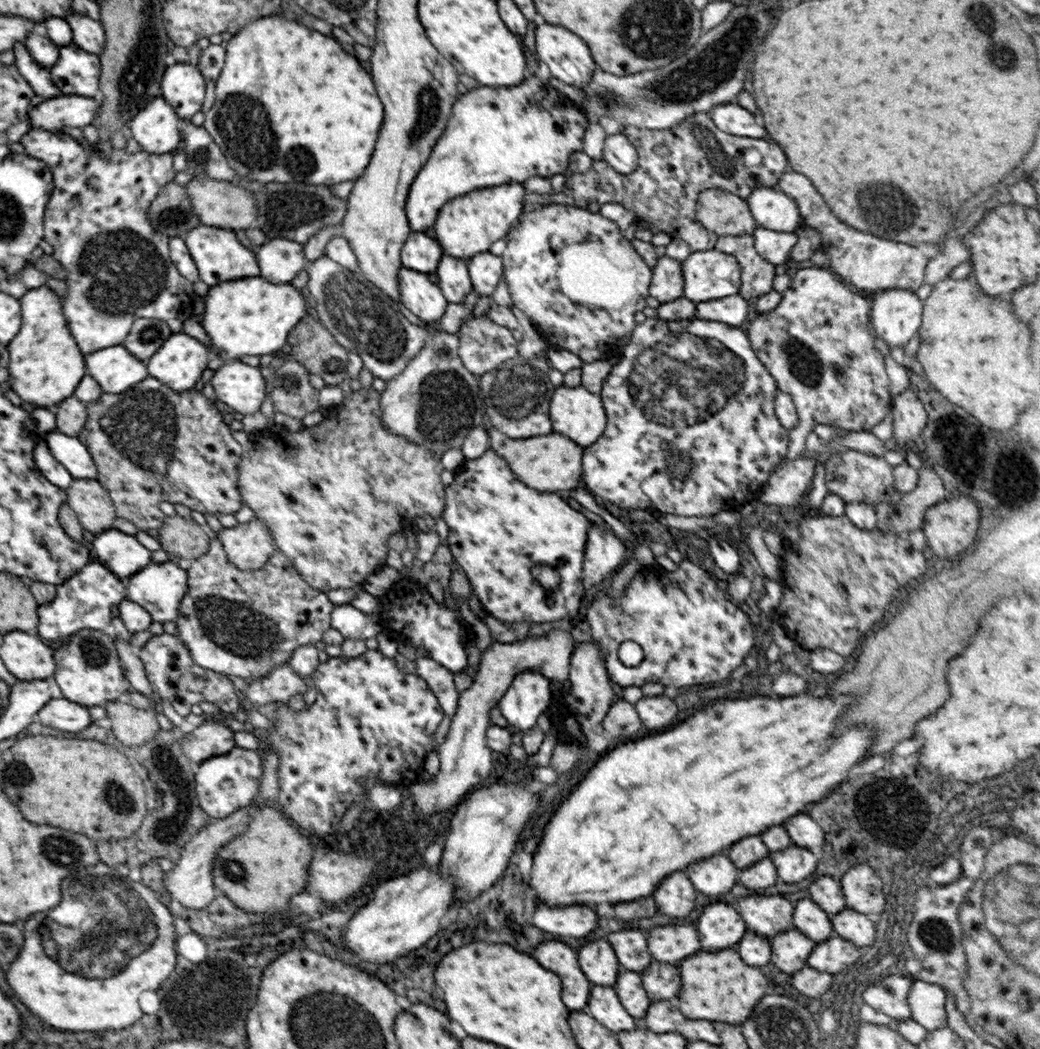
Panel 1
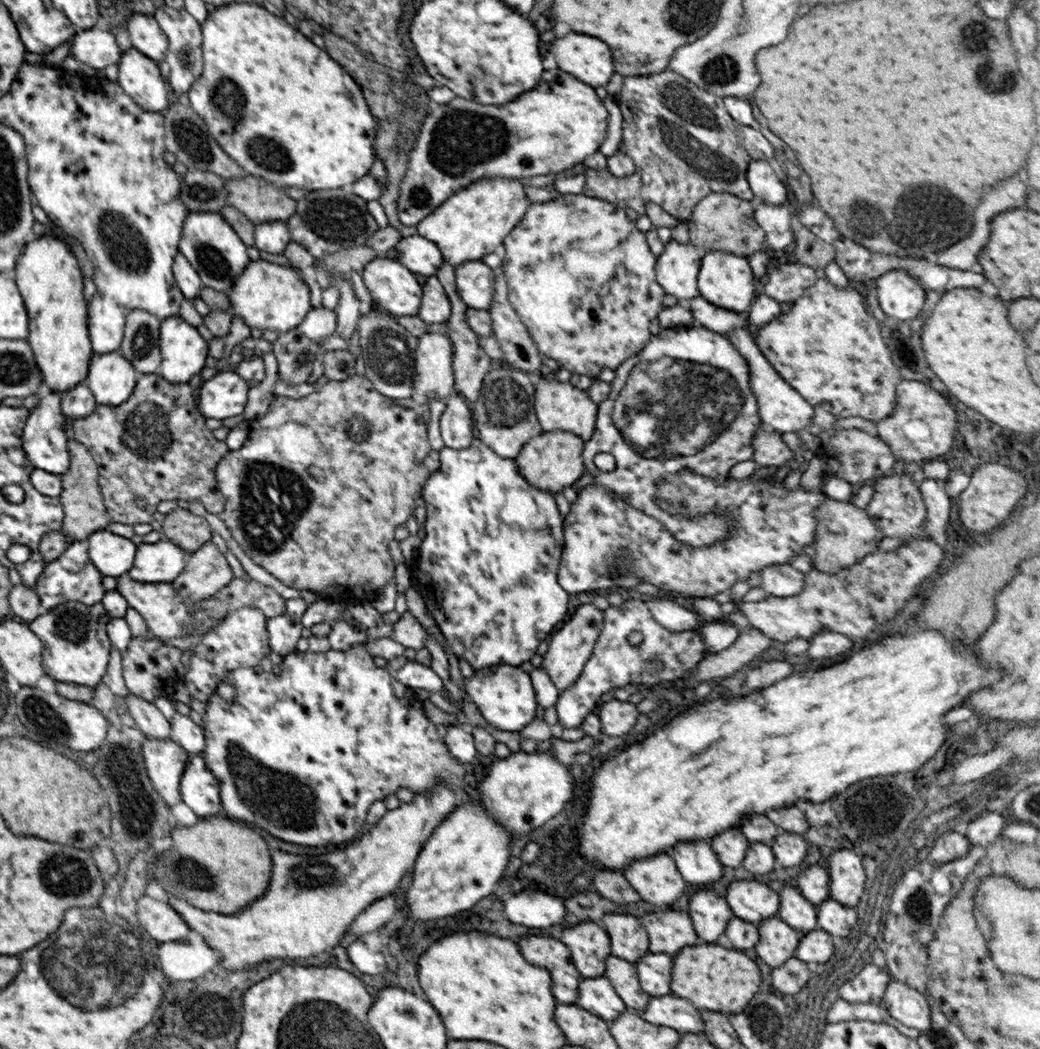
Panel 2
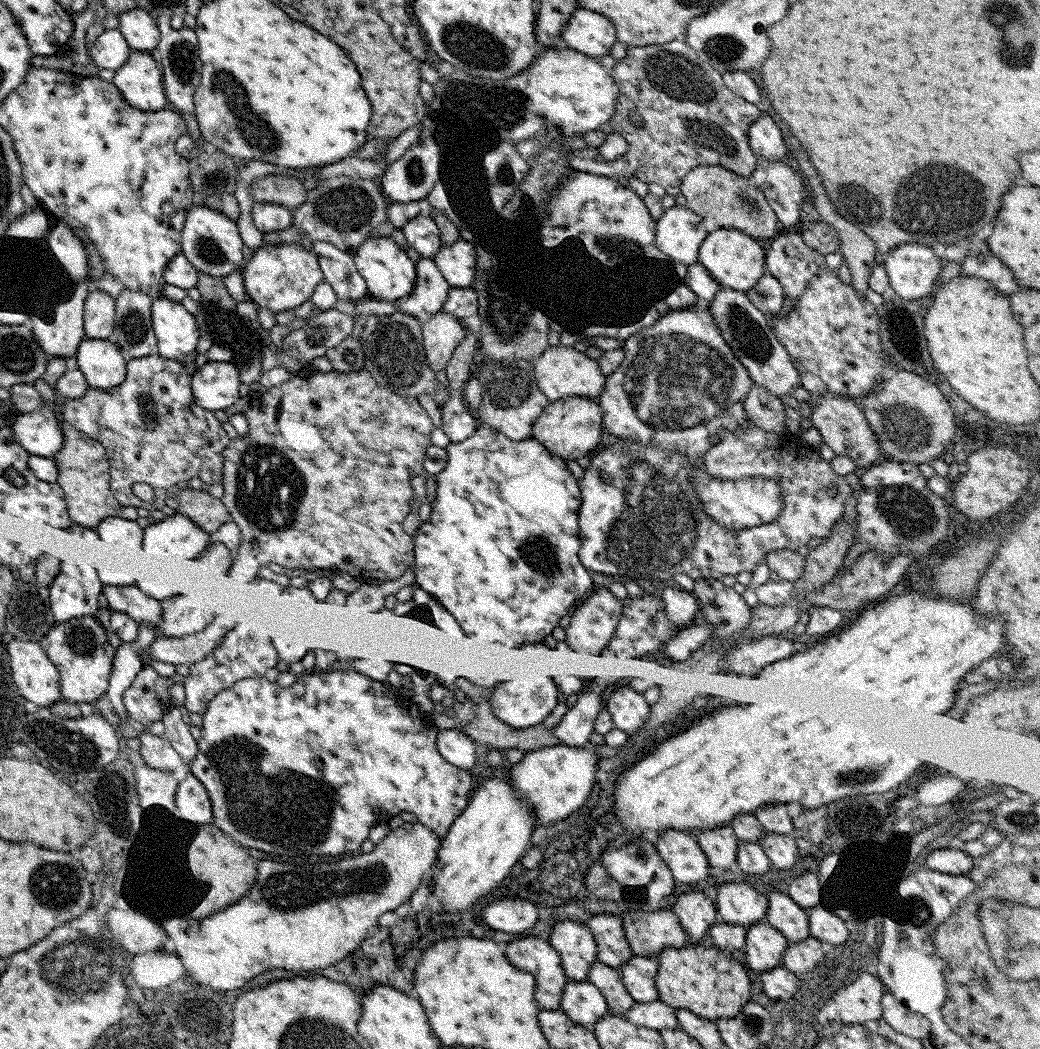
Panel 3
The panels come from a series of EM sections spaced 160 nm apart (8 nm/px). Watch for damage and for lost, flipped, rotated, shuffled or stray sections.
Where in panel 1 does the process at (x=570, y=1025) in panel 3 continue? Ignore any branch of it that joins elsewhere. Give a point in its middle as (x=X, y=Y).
(x=590, y=1036)

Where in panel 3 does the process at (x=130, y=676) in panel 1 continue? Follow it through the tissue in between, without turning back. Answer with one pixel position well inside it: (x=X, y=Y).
(x=156, y=751)

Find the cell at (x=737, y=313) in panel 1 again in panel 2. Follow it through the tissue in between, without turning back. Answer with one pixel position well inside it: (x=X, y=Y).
(x=717, y=320)

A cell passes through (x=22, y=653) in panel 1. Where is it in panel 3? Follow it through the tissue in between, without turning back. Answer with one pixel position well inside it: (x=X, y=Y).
(x=37, y=679)

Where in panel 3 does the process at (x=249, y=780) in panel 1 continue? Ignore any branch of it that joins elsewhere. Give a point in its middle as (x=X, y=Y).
(x=194, y=804)

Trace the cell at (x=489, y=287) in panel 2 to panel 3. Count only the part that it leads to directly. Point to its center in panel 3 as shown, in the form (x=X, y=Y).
(x=458, y=264)

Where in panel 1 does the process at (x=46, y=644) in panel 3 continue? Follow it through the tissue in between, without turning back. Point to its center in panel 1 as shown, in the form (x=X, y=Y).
(x=90, y=673)

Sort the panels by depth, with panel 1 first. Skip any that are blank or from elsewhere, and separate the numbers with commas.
1, 2, 3

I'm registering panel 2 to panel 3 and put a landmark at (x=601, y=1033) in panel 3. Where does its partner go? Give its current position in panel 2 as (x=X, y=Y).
(x=609, y=1024)

